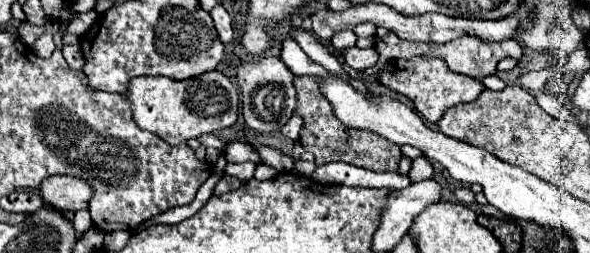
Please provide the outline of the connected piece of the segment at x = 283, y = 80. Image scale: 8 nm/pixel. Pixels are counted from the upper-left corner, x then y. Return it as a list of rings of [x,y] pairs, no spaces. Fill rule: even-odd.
[[[263,57],[263,59],[251,59],[243,61],[237,67],[237,81],[241,87],[241,113],[245,119],[245,125],[257,133],[269,133],[279,131],[287,119],[293,115],[297,97],[293,87],[295,75],[291,69],[277,57]]]

